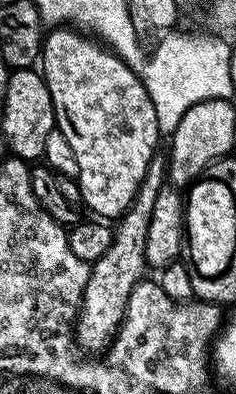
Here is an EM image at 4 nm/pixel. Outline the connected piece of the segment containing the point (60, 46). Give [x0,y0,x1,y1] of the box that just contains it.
[39,28,158,219]

